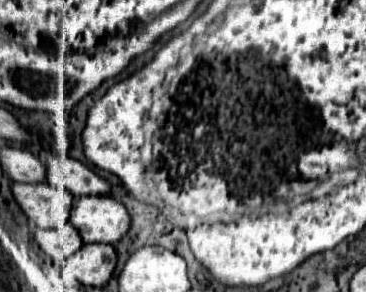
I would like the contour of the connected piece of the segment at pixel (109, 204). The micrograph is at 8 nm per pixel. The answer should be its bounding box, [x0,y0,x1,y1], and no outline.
[71,196,131,244]

